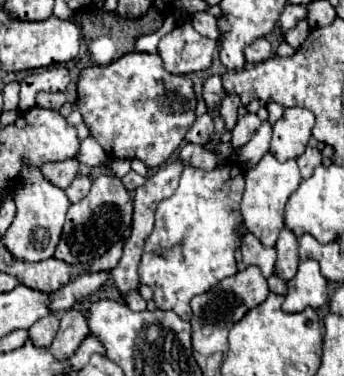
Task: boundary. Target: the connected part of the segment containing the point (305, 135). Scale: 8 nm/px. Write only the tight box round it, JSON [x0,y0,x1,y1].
[270,107,314,161]

